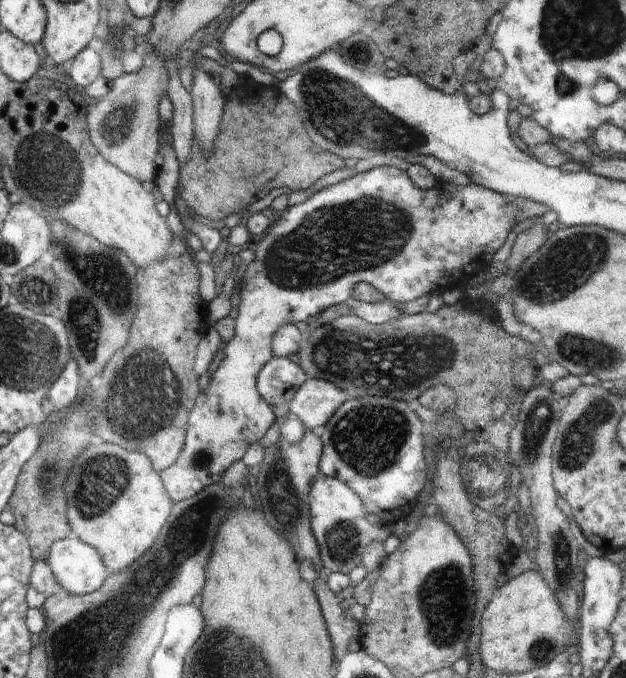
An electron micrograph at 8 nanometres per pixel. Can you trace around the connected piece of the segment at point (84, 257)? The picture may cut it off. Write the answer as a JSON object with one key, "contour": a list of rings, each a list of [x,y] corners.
{"contour":[[[49,220],[53,230],[53,244],[49,249],[50,268],[56,274],[58,286],[58,312],[66,324],[70,324],[70,348],[74,348],[74,360],[79,376],[84,382],[98,376],[106,362],[128,342],[128,330],[132,326],[134,310],[140,306],[137,296],[137,266],[120,250],[99,244],[94,238],[82,235],[63,221]]]}

